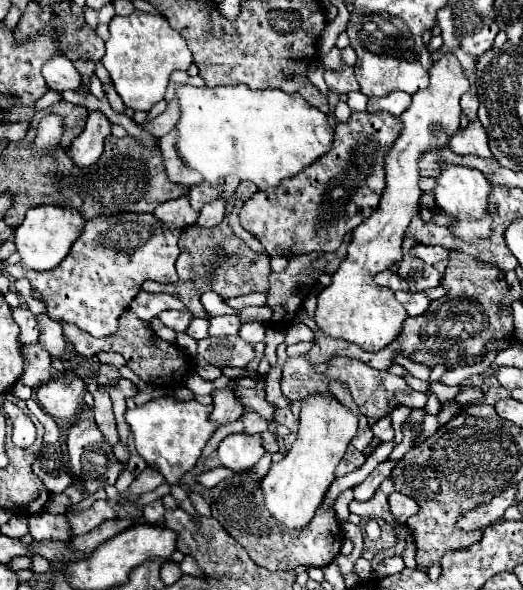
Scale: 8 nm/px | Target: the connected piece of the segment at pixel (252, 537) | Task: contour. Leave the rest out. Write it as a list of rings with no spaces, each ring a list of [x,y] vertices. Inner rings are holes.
[[[247,468],[243,472],[235,472],[233,478],[227,478],[211,488],[211,512],[217,522],[249,552],[255,564],[267,570],[295,570],[299,564],[303,566],[327,566],[341,550],[343,530],[335,518],[331,508],[321,508],[315,512],[315,518],[303,530],[279,530],[267,508],[263,506],[263,490],[255,468]]]

